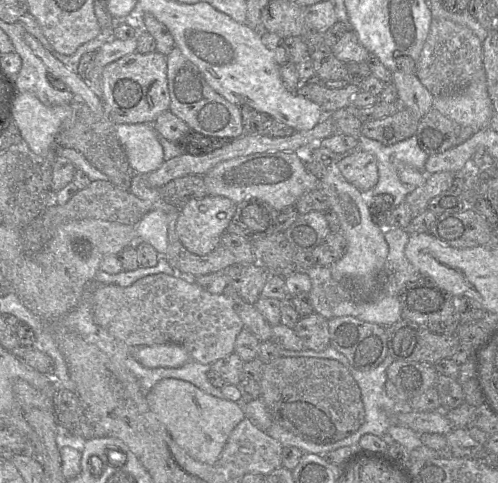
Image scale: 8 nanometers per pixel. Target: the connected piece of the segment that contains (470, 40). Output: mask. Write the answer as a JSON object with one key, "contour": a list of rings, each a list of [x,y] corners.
{"contour":[[[432,18],[414,73],[422,85],[433,96],[452,93],[467,86],[482,68],[482,42],[474,32],[453,21]]]}

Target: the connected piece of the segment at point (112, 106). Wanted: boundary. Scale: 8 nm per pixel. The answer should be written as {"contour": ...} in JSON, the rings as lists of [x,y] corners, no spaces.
{"contour":[[[134,52],[109,63],[102,72],[101,88],[107,115],[114,124],[153,124],[170,106],[166,55]]]}

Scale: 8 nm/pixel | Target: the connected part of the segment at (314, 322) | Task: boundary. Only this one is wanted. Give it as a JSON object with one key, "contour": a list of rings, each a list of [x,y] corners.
{"contour":[[[320,314],[301,317],[293,329],[302,339],[305,349],[323,351],[330,345],[328,319]]]}

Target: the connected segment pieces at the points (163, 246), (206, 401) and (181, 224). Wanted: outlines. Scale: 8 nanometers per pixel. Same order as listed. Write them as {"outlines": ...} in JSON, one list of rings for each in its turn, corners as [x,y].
{"outlines":[[[[151,209],[135,225],[138,242],[146,242],[158,254],[165,256],[168,249],[168,214],[160,209]]],[[[179,379],[158,382],[146,393],[146,400],[176,444],[193,459],[208,465],[218,463],[230,433],[246,418],[240,403],[211,396]]],[[[207,195],[190,200],[178,210],[178,239],[193,254],[209,254],[219,246],[235,208],[236,203],[223,196]]]]}

